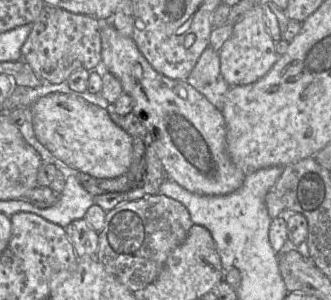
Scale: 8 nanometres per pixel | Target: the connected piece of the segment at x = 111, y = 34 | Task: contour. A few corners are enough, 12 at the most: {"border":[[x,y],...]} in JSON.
{"border":[[102,22],[101,69],[167,178],[229,195],[246,174],[222,112],[186,80],[156,72]]}

